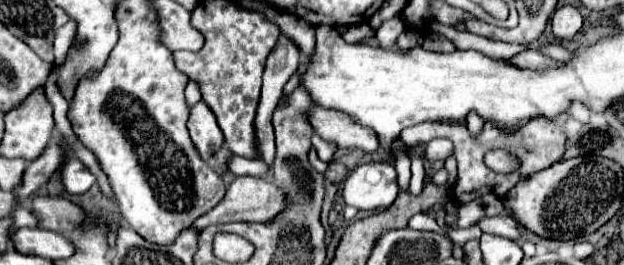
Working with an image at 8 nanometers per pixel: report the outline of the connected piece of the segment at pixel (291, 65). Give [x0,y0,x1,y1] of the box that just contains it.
[255,35,299,165]

